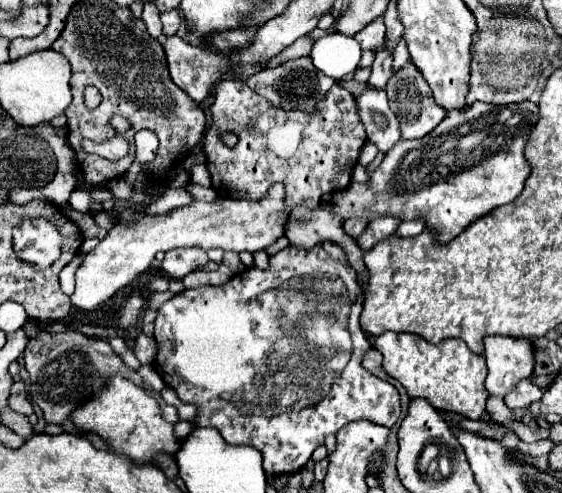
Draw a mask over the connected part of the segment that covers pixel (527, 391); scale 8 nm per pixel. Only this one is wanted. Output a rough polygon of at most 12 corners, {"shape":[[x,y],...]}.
{"shape":[[528,378],[512,388],[504,402],[510,410],[528,408],[542,390]]}

